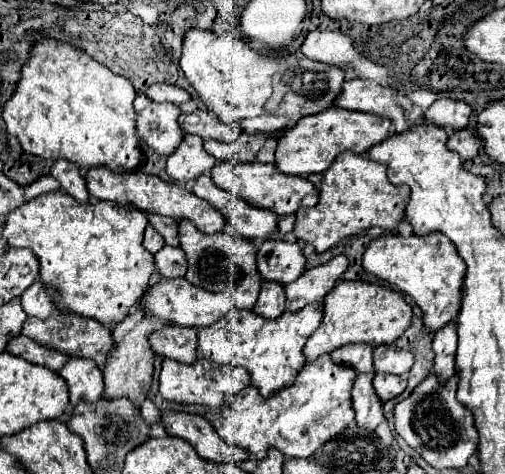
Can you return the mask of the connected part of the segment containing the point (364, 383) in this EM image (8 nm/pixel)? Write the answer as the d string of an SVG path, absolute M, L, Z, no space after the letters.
M358 374L352 386L352 408L356 412L358 426L374 430L382 420L382 400L372 386L374 374Z

